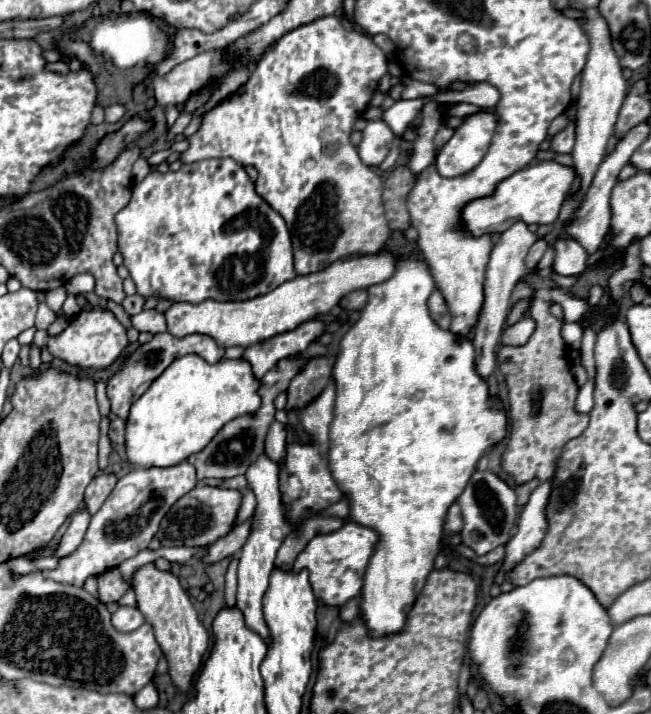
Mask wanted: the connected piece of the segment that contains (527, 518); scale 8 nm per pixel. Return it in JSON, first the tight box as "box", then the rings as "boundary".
{"box":[504,480,550,574],"boundary":[[[546,480],[544,484],[540,484],[528,504],[524,506],[520,520],[518,520],[518,532],[516,536],[506,544],[506,560],[504,560],[504,574],[508,570],[512,570],[512,566],[516,566],[518,562],[522,562],[530,552],[534,552],[544,534],[546,534],[546,518],[544,518],[544,506],[548,502],[548,494],[550,494],[550,480]]]}

